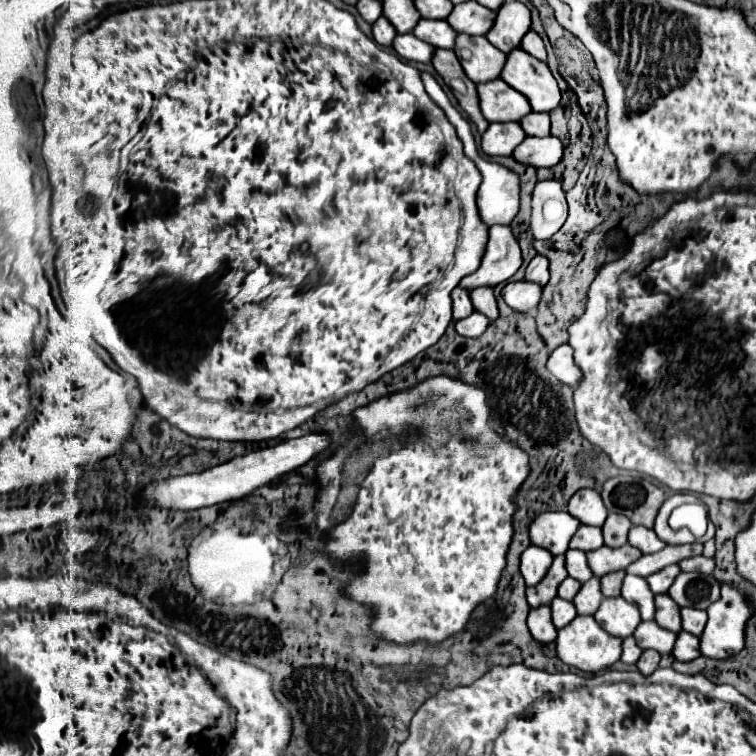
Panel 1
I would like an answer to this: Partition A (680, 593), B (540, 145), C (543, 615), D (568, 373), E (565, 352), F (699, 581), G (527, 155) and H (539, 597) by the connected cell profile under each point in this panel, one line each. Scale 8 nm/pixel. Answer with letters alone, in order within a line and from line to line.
A F
B G
C
D E
H

